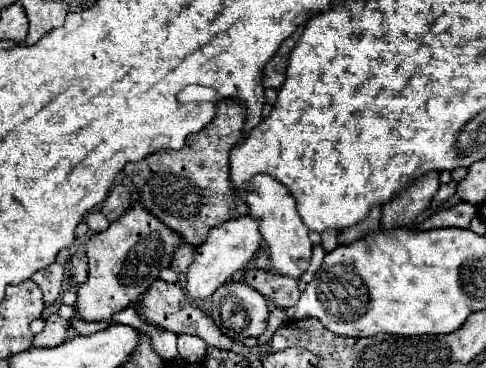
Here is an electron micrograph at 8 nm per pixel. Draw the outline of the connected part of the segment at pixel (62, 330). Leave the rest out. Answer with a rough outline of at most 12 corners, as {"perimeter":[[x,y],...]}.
{"perimeter":[[59,314],[45,318],[45,328],[33,346],[59,346],[67,340],[67,320]]}

